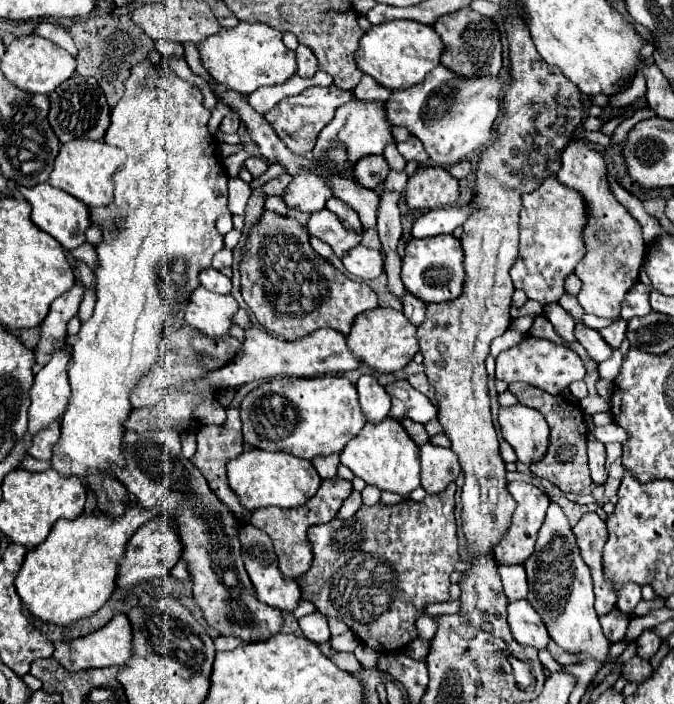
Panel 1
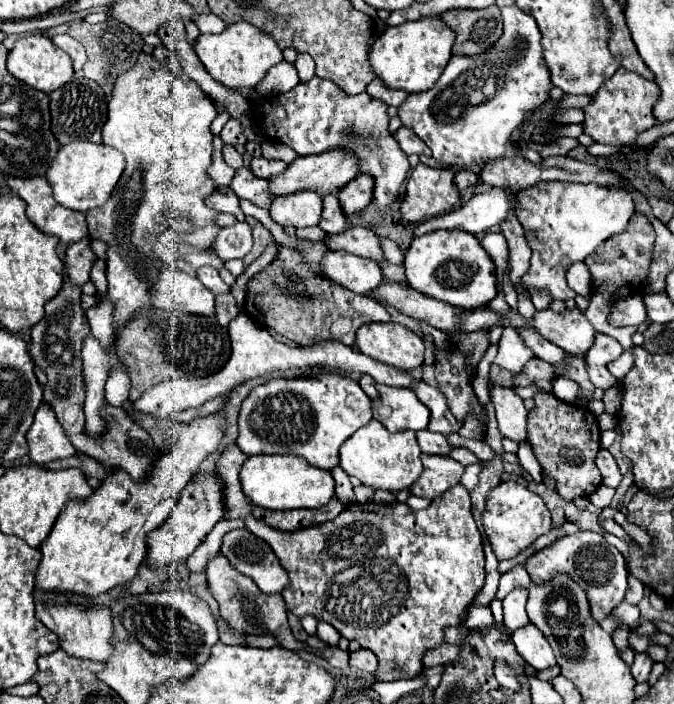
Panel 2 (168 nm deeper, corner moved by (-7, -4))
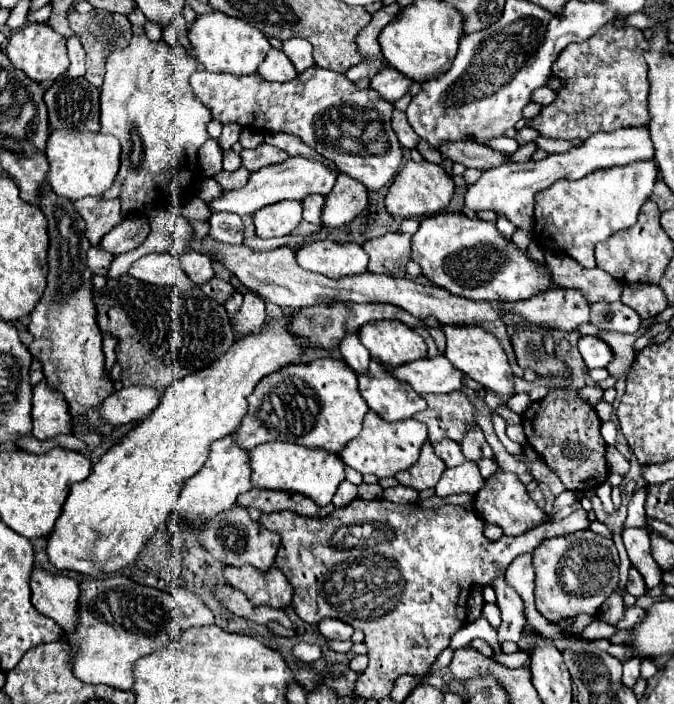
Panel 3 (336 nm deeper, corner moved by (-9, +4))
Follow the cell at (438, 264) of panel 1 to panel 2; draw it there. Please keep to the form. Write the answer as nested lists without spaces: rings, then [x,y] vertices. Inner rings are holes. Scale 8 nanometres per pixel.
[[[431,232],[415,238],[405,254],[405,274],[413,290],[451,304],[455,308],[477,308],[489,304],[497,294],[495,264],[479,240],[469,232]]]

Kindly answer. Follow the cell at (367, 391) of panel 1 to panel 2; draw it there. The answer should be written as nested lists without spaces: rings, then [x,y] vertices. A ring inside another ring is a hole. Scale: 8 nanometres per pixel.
[[[363,374],[363,376],[361,376],[359,386],[363,388],[363,392],[365,392],[365,394],[367,394],[371,400],[377,400],[377,398],[379,398],[379,392],[377,392],[377,388],[375,388],[375,380],[373,380],[371,376]]]

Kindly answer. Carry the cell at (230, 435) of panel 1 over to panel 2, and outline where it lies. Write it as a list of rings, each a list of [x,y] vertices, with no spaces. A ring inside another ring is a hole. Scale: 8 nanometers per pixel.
[[[231,442],[231,444],[225,448],[225,452],[215,460],[215,472],[217,472],[215,476],[221,480],[221,486],[223,486],[221,492],[223,492],[223,502],[225,502],[225,518],[241,518],[241,520],[245,522],[245,528],[247,528],[249,532],[253,532],[255,536],[259,536],[261,540],[265,540],[265,542],[273,548],[273,552],[275,552],[277,558],[281,560],[281,566],[289,572],[289,578],[291,578],[291,584],[289,584],[289,586],[285,588],[285,592],[283,592],[283,598],[285,598],[285,602],[287,602],[287,610],[293,612],[293,614],[299,616],[299,618],[303,618],[305,614],[315,614],[319,620],[325,620],[325,622],[329,622],[331,626],[335,626],[335,628],[339,630],[339,634],[345,636],[347,640],[357,640],[363,648],[369,648],[369,650],[379,658],[379,670],[375,672],[375,678],[377,678],[377,680],[391,682],[391,680],[397,680],[397,678],[401,678],[401,676],[413,678],[415,674],[419,674],[421,668],[423,668],[421,658],[423,658],[425,650],[429,650],[429,648],[433,648],[433,646],[437,646],[437,644],[443,642],[443,628],[445,628],[445,626],[457,626],[457,624],[459,624],[461,612],[473,602],[473,598],[479,594],[479,590],[483,588],[483,582],[485,582],[483,542],[481,542],[481,534],[479,534],[479,530],[477,530],[477,526],[475,526],[475,520],[473,520],[473,516],[471,516],[471,498],[469,498],[469,492],[467,492],[461,484],[457,484],[457,486],[449,488],[443,496],[431,500],[429,508],[419,510],[419,512],[409,510],[409,506],[399,504],[399,502],[395,502],[395,504],[375,504],[375,502],[371,502],[371,504],[351,504],[351,506],[347,506],[347,508],[345,508],[335,520],[331,520],[331,522],[325,522],[325,524],[321,524],[321,526],[311,526],[311,528],[305,528],[305,530],[297,530],[297,532],[287,534],[287,532],[279,532],[279,530],[275,530],[275,528],[269,528],[265,522],[261,522],[261,520],[257,520],[257,518],[253,516],[251,502],[245,498],[245,494],[243,494],[243,490],[241,490],[241,484],[239,484],[239,470],[241,470],[241,464],[243,464],[245,460],[247,460],[247,454],[243,454],[235,442]],[[393,668],[401,668],[403,672],[397,674],[397,672],[393,672]]]

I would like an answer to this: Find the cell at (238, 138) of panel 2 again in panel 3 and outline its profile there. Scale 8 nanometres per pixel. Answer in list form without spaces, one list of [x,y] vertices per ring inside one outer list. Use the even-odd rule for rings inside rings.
[[[225,124],[225,126],[223,126],[223,132],[221,132],[219,140],[217,140],[219,148],[221,148],[223,152],[227,152],[227,150],[239,140],[239,134],[241,134],[241,126],[239,126],[239,124]]]

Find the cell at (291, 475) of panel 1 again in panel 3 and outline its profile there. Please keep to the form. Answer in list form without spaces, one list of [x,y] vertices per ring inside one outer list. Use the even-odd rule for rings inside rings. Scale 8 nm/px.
[[[265,442],[255,446],[249,454],[253,468],[253,486],[299,492],[303,496],[309,496],[319,506],[327,506],[333,500],[339,484],[345,480],[345,464],[341,462],[341,458],[321,448],[305,448],[291,442]]]

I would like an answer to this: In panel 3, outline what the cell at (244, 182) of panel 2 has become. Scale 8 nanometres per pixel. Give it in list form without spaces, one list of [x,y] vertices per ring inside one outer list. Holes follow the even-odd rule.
[[[239,168],[237,172],[225,172],[225,170],[217,172],[213,178],[223,190],[231,190],[231,188],[239,188],[239,186],[247,184],[247,176],[249,176],[249,172],[245,168]]]

